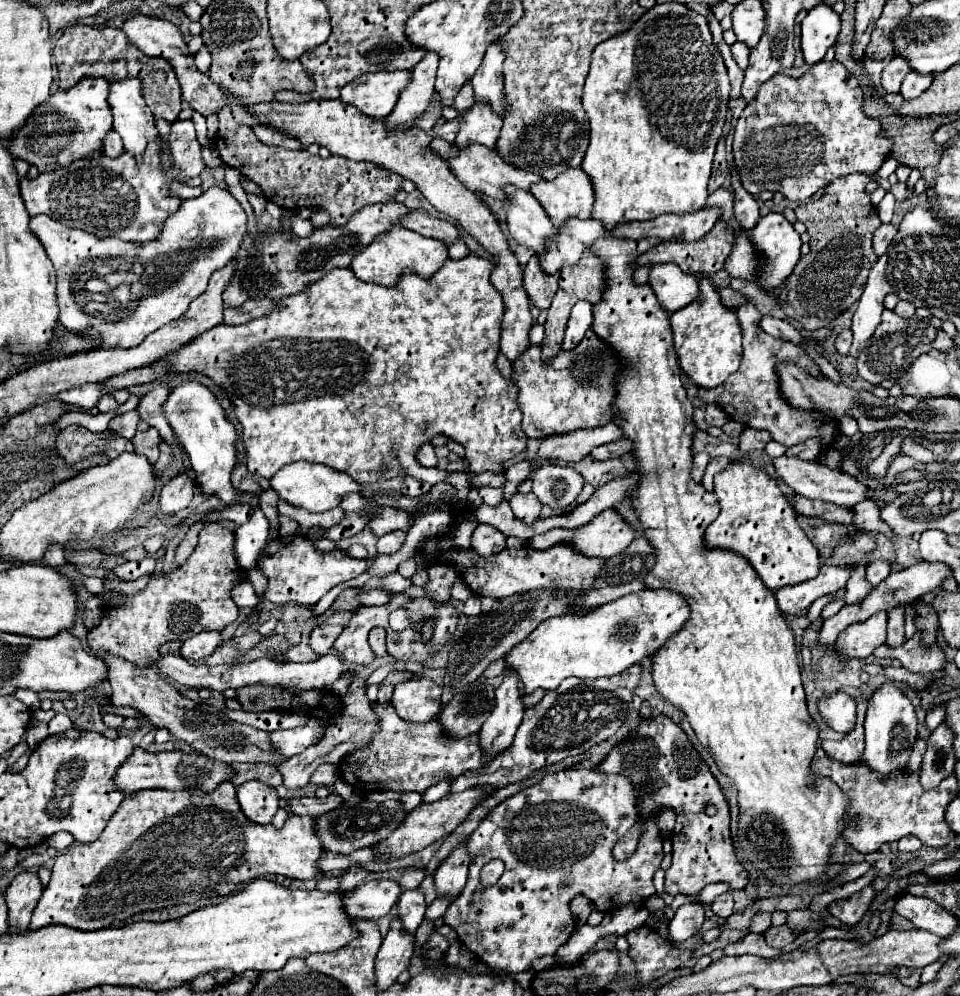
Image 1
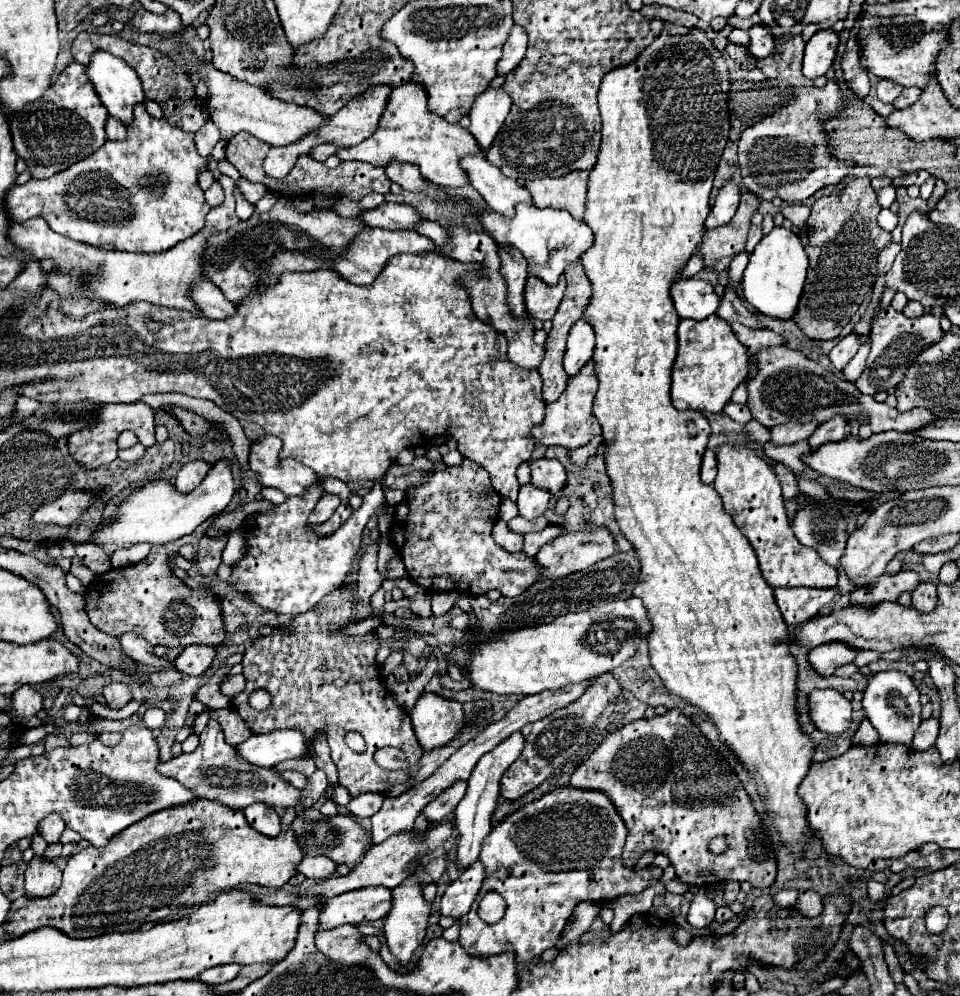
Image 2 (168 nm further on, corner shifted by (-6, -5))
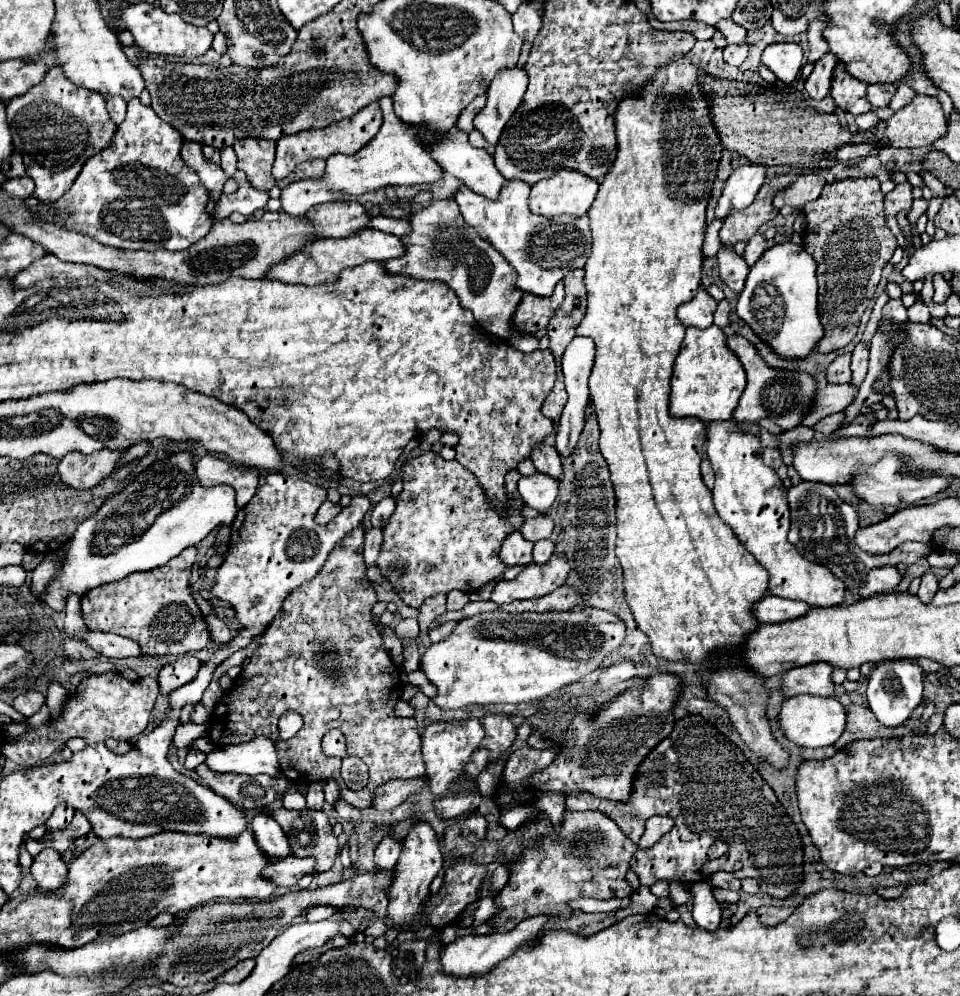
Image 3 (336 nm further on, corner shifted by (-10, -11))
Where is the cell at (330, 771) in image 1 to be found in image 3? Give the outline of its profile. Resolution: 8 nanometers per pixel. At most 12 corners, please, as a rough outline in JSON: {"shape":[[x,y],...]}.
{"shape":[[322,782],[306,788],[308,808],[320,810],[324,804]]}

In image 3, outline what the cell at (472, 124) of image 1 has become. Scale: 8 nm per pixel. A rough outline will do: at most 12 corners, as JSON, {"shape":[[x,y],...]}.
{"shape":[[502,70],[474,118],[486,142],[498,142],[520,104],[528,74]]}

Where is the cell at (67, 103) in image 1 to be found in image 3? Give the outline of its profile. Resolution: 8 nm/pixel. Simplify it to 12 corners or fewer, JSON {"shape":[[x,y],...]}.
{"shape":[[60,66],[8,102],[34,196],[56,202],[116,132]]}

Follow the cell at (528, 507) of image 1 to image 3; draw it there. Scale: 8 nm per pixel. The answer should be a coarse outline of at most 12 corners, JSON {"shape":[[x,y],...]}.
{"shape":[[546,474],[522,476],[518,492],[526,506],[542,514],[558,494]]}

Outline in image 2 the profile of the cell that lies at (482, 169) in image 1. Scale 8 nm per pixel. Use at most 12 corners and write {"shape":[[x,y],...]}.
{"shape":[[424,86],[392,88],[378,130],[340,160],[410,162],[426,180],[468,186],[460,158],[482,152],[428,112]]}

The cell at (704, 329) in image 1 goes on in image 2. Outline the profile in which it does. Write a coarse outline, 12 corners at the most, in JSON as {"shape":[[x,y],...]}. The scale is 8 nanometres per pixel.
{"shape":[[680,320],[678,410],[720,412],[748,376],[730,324]]}

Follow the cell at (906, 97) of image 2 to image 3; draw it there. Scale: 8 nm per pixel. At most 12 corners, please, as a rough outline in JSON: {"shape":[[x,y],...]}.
{"shape":[[900,84],[890,100],[894,112],[902,110],[916,92]]}

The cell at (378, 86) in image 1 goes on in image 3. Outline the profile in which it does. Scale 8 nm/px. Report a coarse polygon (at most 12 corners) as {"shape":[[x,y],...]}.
{"shape":[[376,102],[326,128],[282,136],[274,178],[300,162],[356,154],[382,126]]}

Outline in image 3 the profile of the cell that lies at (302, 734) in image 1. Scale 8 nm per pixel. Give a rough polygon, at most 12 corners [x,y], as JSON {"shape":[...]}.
{"shape":[[264,736],[214,748],[212,772],[278,776],[276,744]]}

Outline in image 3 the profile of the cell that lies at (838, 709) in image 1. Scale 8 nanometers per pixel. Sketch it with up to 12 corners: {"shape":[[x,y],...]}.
{"shape":[[798,694],[778,712],[784,736],[832,746],[846,708],[832,696]]}

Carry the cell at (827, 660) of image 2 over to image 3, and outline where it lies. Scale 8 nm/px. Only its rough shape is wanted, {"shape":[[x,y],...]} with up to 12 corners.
{"shape":[[818,662],[782,676],[782,694],[834,696],[832,666]]}

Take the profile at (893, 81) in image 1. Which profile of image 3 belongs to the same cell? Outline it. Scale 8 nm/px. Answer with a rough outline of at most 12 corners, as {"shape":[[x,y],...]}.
{"shape":[[868,86],[872,108],[888,106],[896,86]]}

